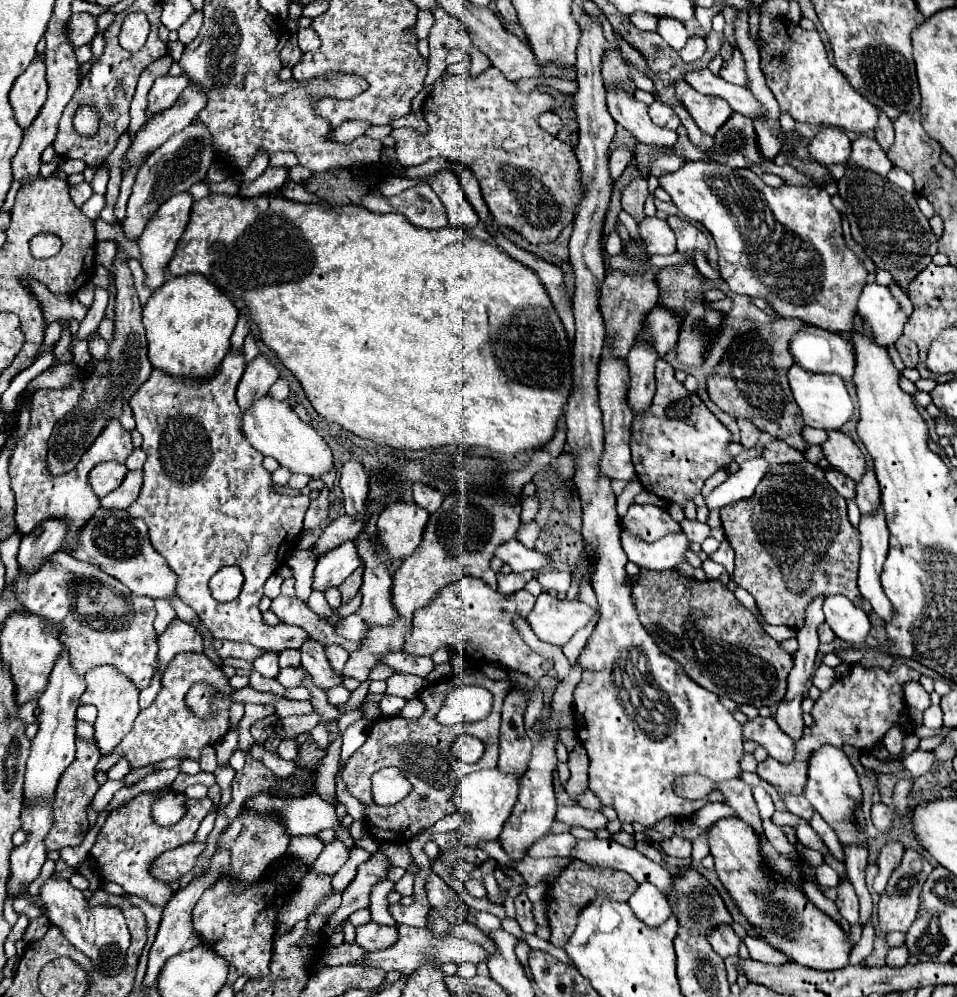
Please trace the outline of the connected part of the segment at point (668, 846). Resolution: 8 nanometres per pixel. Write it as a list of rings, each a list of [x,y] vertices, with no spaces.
[[[678,836],[664,838],[660,842],[660,846],[668,856],[674,856],[674,858],[690,858],[690,854],[692,854],[692,844],[684,838],[678,838]]]

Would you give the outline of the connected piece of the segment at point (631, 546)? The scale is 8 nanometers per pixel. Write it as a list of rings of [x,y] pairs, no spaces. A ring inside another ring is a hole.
[[[622,532],[620,538],[628,560],[648,570],[676,570],[678,564],[686,562],[686,552],[690,550],[690,540],[684,532],[668,534],[652,544],[646,544],[630,532]]]

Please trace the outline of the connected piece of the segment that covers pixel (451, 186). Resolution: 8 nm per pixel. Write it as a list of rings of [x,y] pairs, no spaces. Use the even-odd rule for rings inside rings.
[[[440,172],[436,174],[436,180],[430,184],[430,188],[436,192],[436,196],[442,200],[446,214],[448,214],[448,224],[456,228],[474,228],[478,226],[480,218],[474,212],[472,204],[464,196],[460,188],[460,180],[454,176],[454,172]]]

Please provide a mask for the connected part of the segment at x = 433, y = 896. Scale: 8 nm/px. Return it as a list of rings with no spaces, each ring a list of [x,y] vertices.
[[[430,876],[426,882],[426,892],[428,892],[428,902],[430,906],[440,906],[440,908],[448,908],[450,902],[454,902],[458,898],[458,894],[438,876]]]

